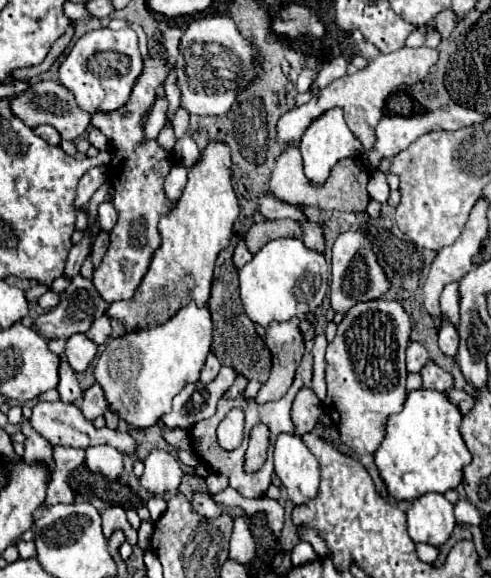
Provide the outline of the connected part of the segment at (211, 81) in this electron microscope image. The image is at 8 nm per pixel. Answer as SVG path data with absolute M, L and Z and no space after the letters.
M206 17L192 21L180 39L180 63L176 63L182 89L180 107L190 115L224 115L238 99L238 93L260 77L264 61L260 51L232 23L230 17Z

